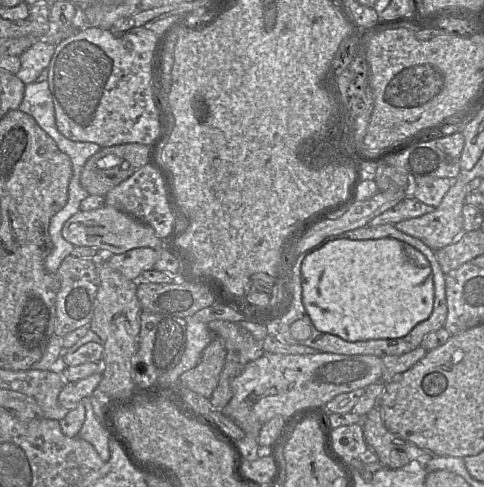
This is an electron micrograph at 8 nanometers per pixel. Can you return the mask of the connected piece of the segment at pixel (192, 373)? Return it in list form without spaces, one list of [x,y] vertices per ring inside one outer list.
[[[215,336],[203,350],[199,363],[180,376],[179,387],[186,387],[201,396],[210,398],[217,387],[225,358],[223,340]]]

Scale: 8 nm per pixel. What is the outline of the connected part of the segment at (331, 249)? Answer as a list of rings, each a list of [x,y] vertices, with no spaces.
[[[337,239],[305,253],[301,263],[302,301],[321,332],[348,342],[397,339],[432,313],[434,282],[430,263],[404,241]]]

